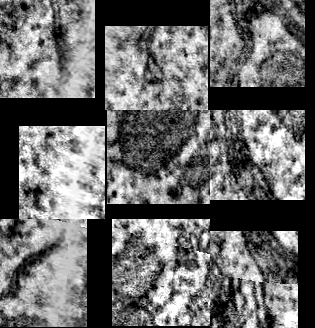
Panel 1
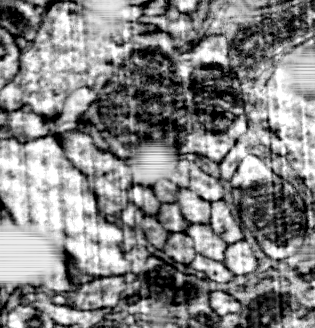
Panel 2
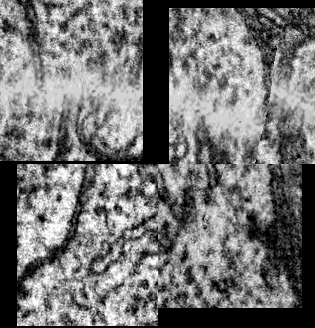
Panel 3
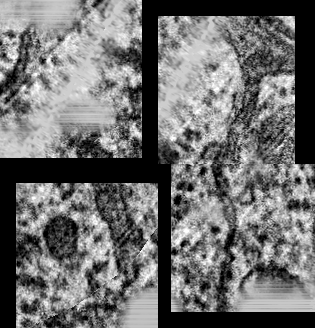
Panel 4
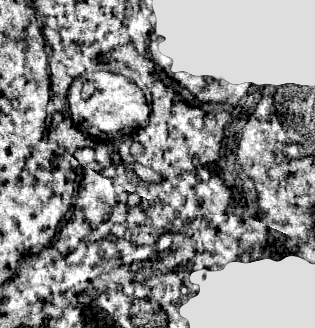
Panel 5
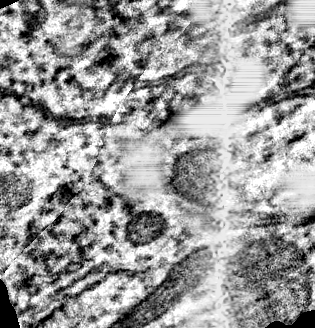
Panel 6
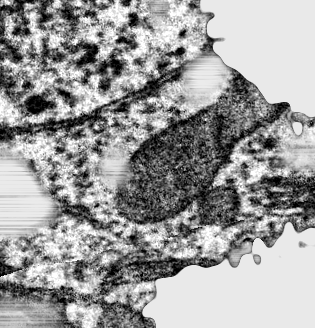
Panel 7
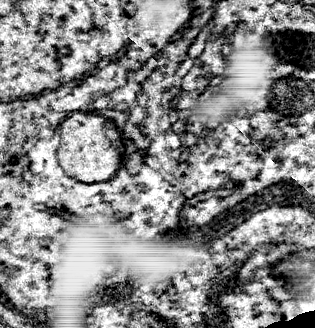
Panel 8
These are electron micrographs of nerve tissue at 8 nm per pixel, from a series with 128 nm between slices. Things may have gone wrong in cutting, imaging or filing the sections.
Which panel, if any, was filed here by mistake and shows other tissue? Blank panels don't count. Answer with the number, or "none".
2

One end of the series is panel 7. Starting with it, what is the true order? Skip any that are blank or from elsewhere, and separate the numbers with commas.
7, 1, 6, 4, 3, 5, 8

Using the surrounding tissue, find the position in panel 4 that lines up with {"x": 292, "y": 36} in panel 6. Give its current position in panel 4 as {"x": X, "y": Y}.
{"x": 258, "y": 185}

